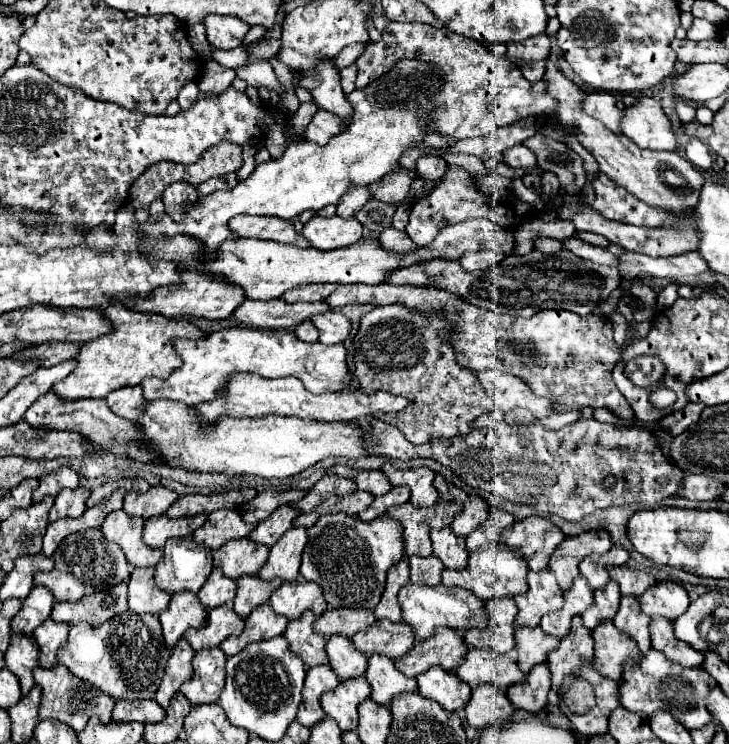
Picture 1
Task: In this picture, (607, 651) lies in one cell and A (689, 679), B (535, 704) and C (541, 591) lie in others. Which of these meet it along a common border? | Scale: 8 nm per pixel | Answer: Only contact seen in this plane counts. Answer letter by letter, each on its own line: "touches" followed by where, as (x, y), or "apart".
A: touches (625, 666)
B: apart
C: apart

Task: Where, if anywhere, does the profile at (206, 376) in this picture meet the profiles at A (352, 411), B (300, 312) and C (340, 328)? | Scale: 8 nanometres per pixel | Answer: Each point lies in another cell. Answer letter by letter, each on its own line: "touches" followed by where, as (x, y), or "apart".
A: touches (272, 379)
B: touches (265, 328)
C: touches (328, 344)

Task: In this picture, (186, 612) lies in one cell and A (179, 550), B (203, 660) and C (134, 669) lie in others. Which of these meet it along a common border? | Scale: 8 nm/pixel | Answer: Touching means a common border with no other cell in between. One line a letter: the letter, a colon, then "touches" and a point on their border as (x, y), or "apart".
A: touches (184, 591)
B: apart
C: touches (162, 634)

